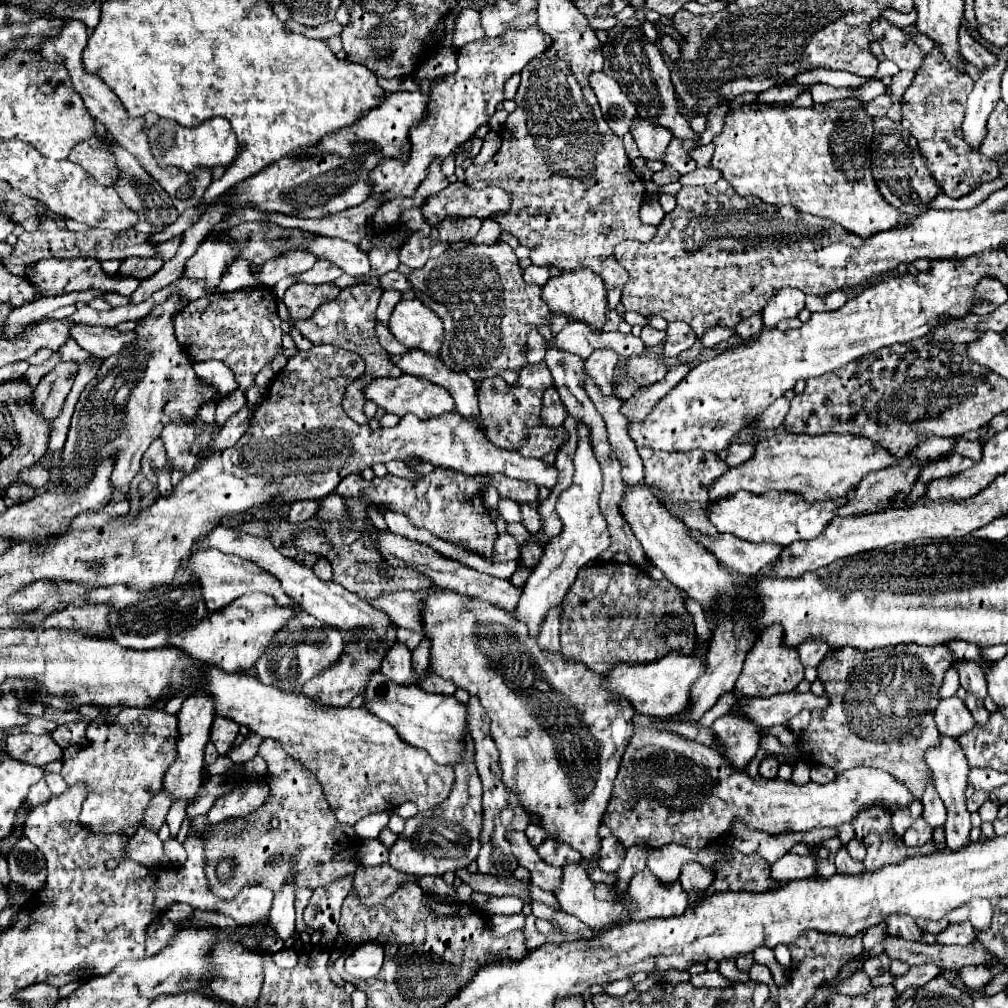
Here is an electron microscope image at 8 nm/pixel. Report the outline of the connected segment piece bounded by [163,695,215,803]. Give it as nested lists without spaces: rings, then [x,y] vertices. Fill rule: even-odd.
[[[193,695],[183,701],[183,707],[179,711],[179,737],[177,737],[177,759],[169,767],[163,787],[171,791],[175,801],[187,799],[187,803],[193,803],[197,797],[199,787],[203,785],[201,775],[203,775],[203,751],[209,741],[209,729],[213,723],[213,699],[205,695]]]

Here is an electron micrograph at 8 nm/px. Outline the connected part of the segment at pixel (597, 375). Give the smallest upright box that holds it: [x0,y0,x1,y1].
[585,351,619,395]

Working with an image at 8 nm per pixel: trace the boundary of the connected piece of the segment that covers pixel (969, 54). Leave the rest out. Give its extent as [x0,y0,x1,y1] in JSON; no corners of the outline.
[959,25,997,69]

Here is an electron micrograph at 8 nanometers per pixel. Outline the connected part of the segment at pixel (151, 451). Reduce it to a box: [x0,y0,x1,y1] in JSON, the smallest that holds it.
[141,439,173,485]

